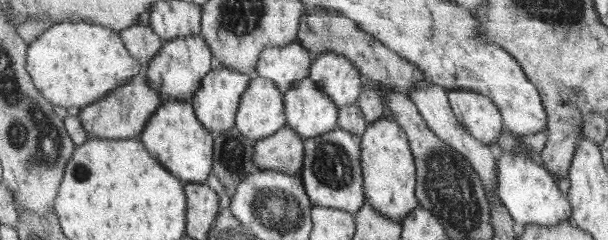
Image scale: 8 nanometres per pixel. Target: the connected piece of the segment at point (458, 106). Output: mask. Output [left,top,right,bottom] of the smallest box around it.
[449,89,506,147]

